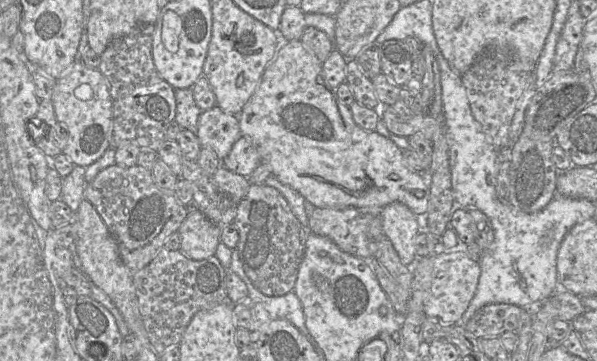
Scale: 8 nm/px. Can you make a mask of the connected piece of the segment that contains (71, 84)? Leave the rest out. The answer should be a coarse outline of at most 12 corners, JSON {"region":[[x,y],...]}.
{"region":[[82,60],[51,97],[64,153],[88,167],[110,148],[112,98]]}

